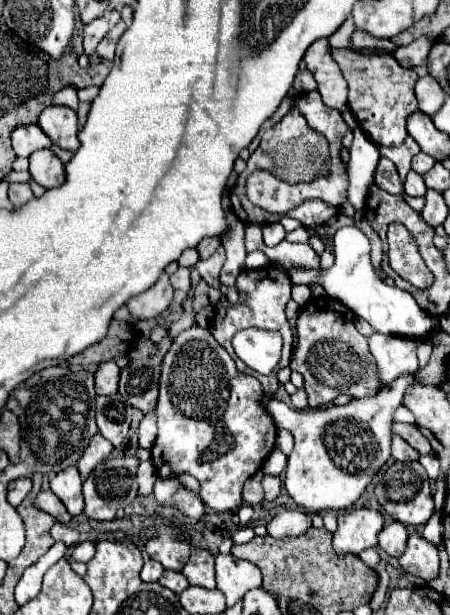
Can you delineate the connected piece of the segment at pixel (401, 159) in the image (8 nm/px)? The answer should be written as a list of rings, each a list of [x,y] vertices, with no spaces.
[[[408,137],[400,147],[382,147],[380,155],[386,157],[386,159],[390,159],[396,165],[396,169],[400,173],[400,179],[404,181],[406,173],[410,171],[410,161],[412,161],[414,153],[418,153],[418,151],[420,151],[418,143]]]

